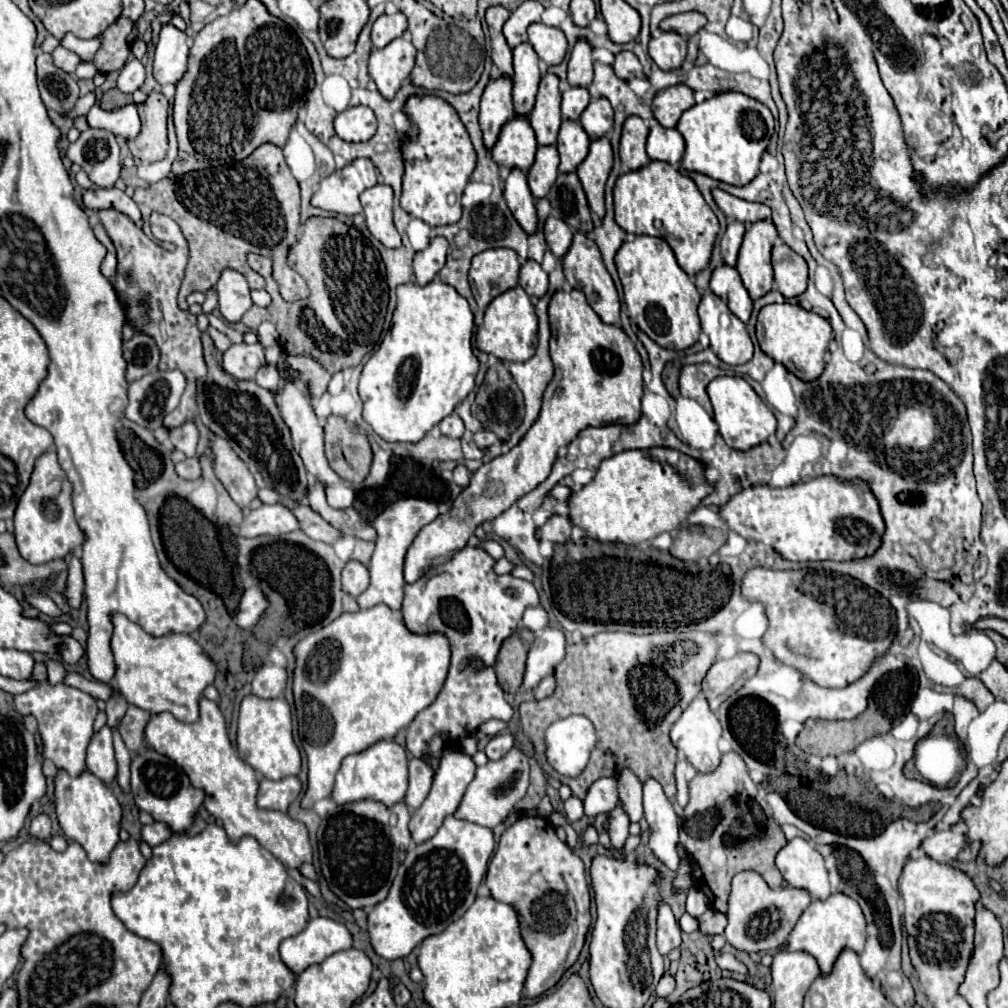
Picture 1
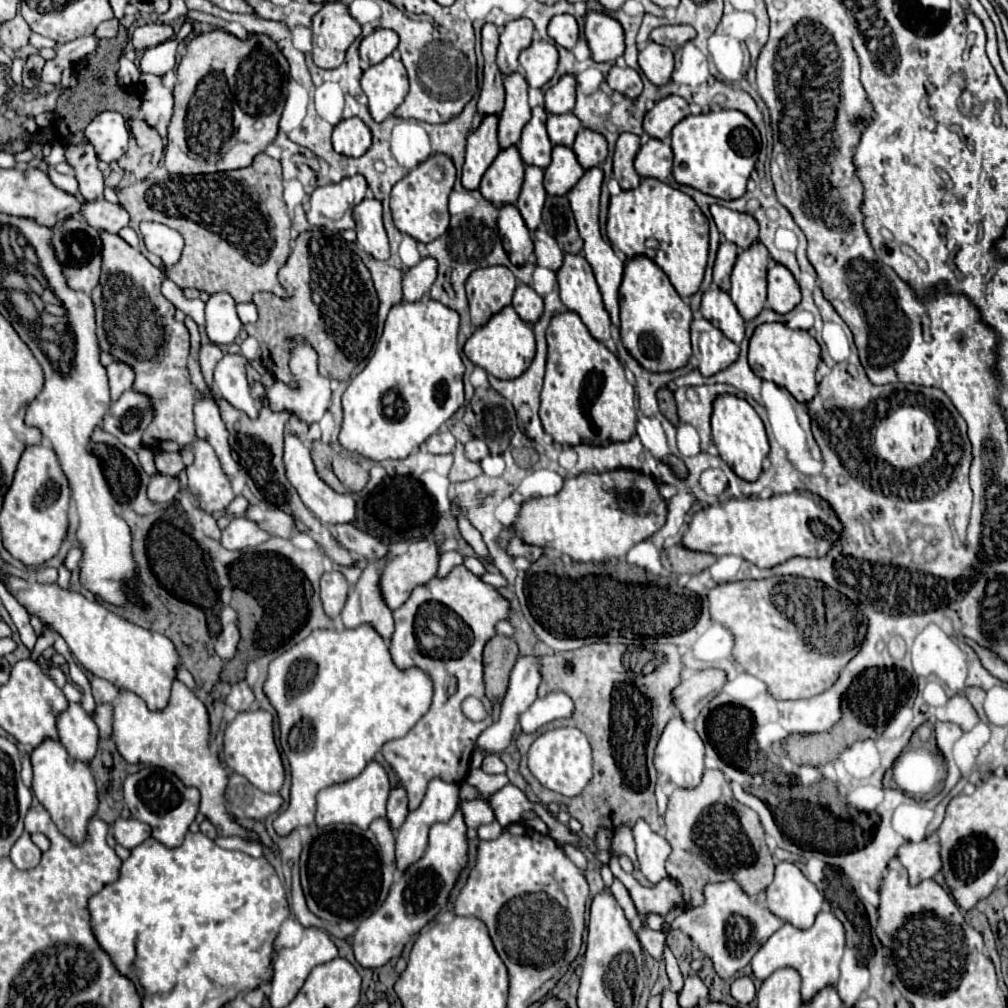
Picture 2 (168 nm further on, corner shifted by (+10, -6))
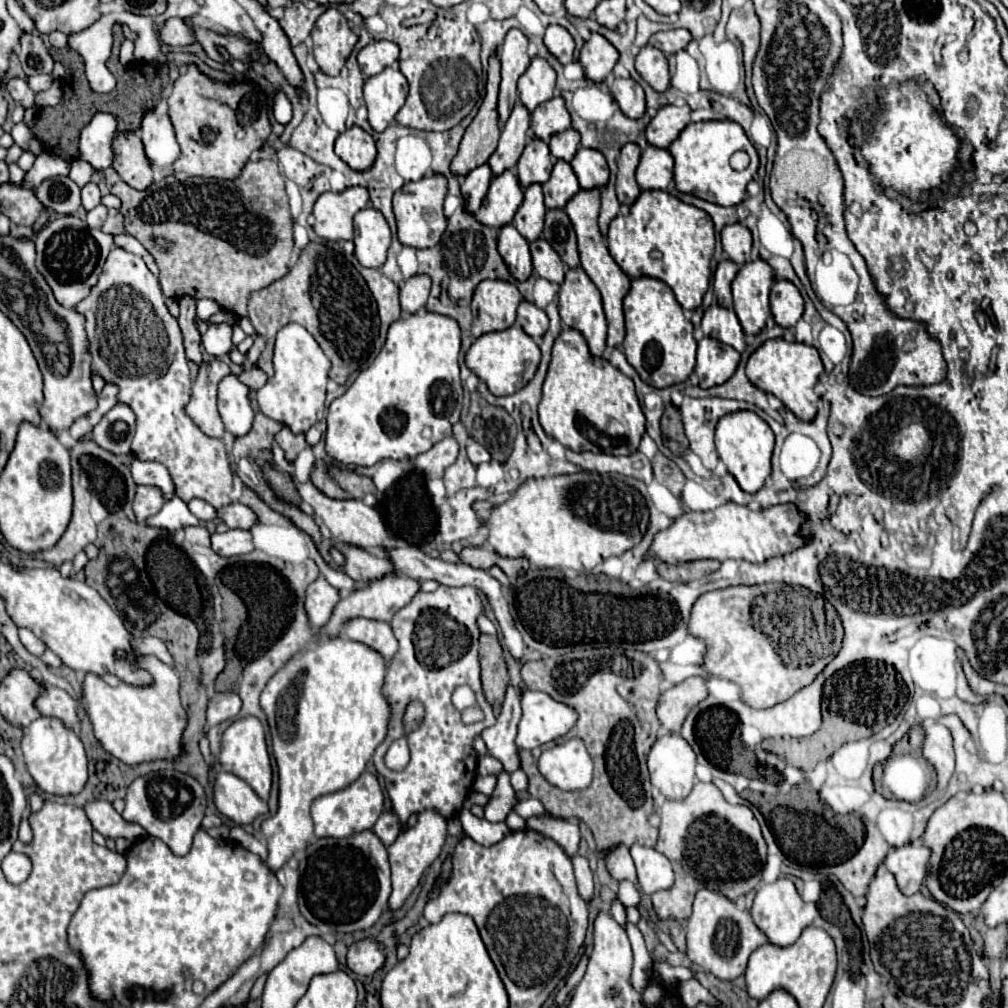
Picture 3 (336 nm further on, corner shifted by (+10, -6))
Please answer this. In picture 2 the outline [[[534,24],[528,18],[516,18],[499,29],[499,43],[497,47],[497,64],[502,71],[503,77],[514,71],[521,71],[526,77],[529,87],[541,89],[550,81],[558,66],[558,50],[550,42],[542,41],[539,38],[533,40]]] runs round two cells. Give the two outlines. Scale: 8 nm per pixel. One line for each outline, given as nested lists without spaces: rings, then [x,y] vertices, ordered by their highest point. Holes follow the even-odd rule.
[[[516,18],[499,29],[497,64],[503,77],[519,71],[519,54],[533,42],[534,24],[528,18]]]
[[[534,39],[519,54],[519,69],[526,77],[529,87],[541,89],[550,81],[558,66],[558,50],[550,42]]]

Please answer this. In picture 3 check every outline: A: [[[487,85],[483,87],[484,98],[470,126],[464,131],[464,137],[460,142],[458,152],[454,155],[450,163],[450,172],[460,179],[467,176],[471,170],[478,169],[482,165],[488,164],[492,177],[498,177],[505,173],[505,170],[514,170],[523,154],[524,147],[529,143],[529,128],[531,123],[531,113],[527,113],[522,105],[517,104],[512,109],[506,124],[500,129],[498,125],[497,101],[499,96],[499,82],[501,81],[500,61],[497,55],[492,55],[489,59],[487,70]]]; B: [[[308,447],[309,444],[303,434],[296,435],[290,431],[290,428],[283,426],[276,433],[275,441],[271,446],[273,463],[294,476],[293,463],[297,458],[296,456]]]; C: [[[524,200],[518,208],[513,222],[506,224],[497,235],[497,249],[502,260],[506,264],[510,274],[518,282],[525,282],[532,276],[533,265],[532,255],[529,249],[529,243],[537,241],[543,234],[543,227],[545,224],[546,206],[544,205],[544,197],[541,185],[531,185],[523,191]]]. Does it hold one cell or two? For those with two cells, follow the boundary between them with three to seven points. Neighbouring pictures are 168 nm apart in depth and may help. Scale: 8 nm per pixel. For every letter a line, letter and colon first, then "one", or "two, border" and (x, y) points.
A: two, border (501, 129), (495, 149), (489, 156), (487, 163)
B: two, border (274, 442), (284, 452), (285, 458), (292, 463)
C: two, border (511, 223), (519, 233), (528, 243)

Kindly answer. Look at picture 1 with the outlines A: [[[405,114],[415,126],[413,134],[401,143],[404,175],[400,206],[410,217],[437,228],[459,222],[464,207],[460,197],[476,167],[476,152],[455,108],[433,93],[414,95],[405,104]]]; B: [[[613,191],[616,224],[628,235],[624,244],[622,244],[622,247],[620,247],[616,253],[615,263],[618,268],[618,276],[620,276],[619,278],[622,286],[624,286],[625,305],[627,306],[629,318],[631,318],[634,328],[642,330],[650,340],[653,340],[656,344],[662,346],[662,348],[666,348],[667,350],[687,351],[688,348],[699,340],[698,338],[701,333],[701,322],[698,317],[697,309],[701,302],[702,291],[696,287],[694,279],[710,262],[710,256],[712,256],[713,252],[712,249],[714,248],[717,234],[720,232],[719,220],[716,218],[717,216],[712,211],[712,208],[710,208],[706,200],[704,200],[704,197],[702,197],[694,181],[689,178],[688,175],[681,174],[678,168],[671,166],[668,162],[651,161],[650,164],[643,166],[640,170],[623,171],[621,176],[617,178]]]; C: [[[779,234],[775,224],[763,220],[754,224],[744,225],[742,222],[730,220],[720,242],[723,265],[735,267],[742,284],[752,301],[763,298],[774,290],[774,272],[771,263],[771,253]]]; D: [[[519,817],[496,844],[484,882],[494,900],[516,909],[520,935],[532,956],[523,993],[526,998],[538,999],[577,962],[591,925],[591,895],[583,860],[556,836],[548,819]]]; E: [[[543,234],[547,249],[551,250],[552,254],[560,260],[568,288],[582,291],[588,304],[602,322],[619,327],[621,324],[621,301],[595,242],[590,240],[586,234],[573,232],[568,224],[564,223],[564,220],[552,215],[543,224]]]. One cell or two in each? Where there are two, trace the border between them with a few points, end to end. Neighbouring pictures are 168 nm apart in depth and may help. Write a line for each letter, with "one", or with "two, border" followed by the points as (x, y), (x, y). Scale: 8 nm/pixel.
A: one
B: two, border (628, 236), (653, 235), (661, 237), (671, 249), (678, 265), (693, 280)
C: two, border (747, 225), (739, 247), (735, 267)
D: one
E: two, border (574, 232), (571, 243), (561, 259)

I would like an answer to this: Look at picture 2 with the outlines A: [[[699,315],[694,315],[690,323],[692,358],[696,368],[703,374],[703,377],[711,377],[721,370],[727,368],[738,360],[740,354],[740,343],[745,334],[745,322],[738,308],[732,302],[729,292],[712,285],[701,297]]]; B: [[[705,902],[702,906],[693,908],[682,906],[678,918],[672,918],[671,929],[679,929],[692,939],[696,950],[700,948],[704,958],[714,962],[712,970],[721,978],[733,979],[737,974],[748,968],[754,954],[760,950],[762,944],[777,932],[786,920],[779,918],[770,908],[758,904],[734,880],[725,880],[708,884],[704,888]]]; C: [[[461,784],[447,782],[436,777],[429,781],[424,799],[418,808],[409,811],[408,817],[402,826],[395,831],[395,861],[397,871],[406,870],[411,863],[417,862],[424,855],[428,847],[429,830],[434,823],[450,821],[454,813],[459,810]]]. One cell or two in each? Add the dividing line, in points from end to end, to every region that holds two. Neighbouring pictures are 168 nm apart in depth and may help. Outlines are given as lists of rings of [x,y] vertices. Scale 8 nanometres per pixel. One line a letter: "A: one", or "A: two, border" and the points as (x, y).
A: two, border (698, 315), (711, 321), (738, 345)
B: one
C: one

